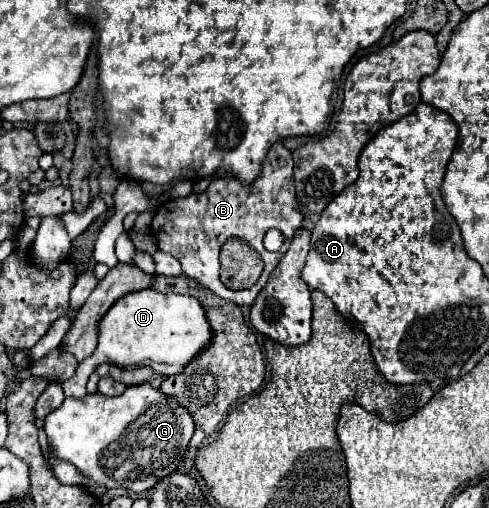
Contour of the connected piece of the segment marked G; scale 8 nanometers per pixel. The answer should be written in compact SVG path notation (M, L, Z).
M135 384L127 386L121 396L103 396L103 394L87 394L79 400L65 398L63 404L53 410L45 418L45 432L53 446L53 452L59 460L67 460L75 464L83 474L91 480L105 484L107 488L127 488L131 492L147 492L167 474L173 474L179 462L187 454L189 440L195 432L195 422L185 406L181 406L171 396L163 396L159 388L151 384Z

